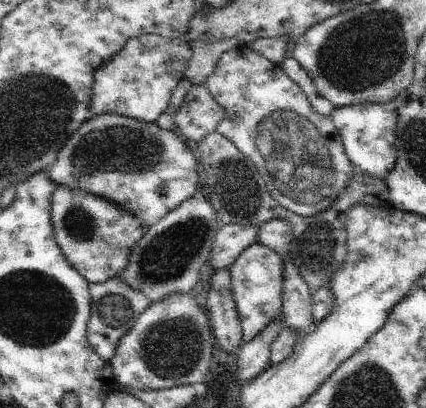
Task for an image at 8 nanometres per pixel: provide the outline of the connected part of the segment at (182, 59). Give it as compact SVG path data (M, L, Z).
M156 34L129 39L122 50L96 70L88 118L109 113L156 122L169 106L176 85L185 78L193 54L189 43L184 37L168 39Z

